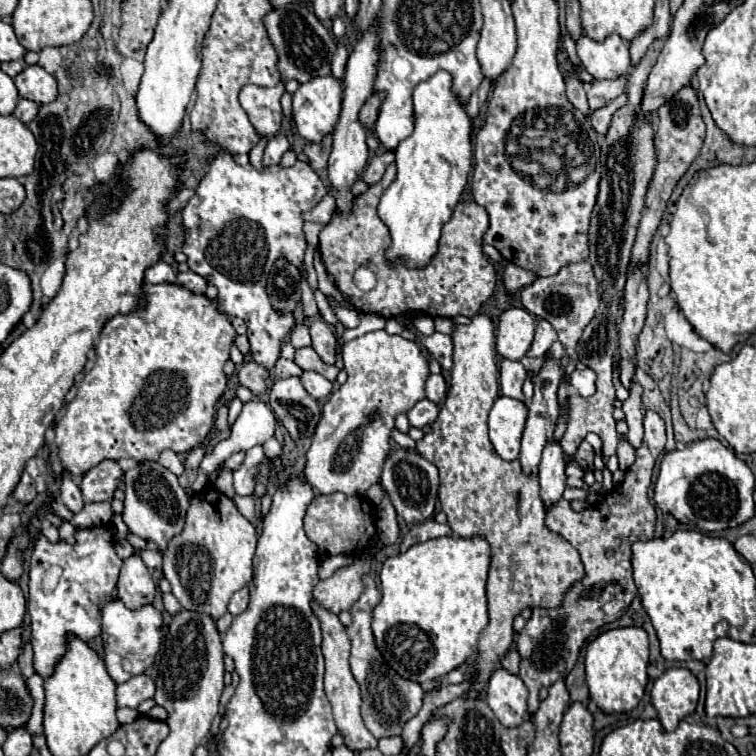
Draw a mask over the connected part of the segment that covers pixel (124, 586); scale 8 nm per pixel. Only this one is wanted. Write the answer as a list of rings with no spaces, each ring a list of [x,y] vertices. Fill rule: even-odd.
[[[137,555],[127,557],[117,581],[117,595],[125,607],[141,609],[141,605],[153,605],[155,593],[157,587],[145,563]]]

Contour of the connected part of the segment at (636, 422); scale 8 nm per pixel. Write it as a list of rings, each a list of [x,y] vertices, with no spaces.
[[[633,381],[631,395],[621,407],[623,413],[625,413],[627,425],[629,425],[627,441],[633,447],[639,447],[641,441],[643,441],[643,413],[645,413],[645,409],[643,409],[643,403],[641,403],[641,395],[643,395],[643,387],[637,381]]]

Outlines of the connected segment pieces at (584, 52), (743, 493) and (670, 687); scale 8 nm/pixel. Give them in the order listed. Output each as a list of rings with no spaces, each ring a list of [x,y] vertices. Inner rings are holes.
[[[581,33],[577,41],[577,55],[595,79],[615,79],[629,69],[629,43],[617,37],[617,33],[609,35],[601,43]]]
[[[701,439],[665,453],[653,499],[663,513],[671,513],[681,525],[711,533],[737,527],[753,517],[753,487],[753,471],[731,449],[717,439]]]
[[[685,667],[667,669],[651,689],[651,703],[659,713],[659,721],[673,731],[679,721],[695,711],[699,699],[699,681]]]

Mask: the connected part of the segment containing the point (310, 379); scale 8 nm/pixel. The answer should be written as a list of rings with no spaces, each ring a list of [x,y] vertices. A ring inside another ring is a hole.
[[[303,371],[301,381],[303,381],[303,387],[307,389],[307,393],[313,399],[325,399],[333,391],[333,385],[321,373],[317,373],[317,371]]]

